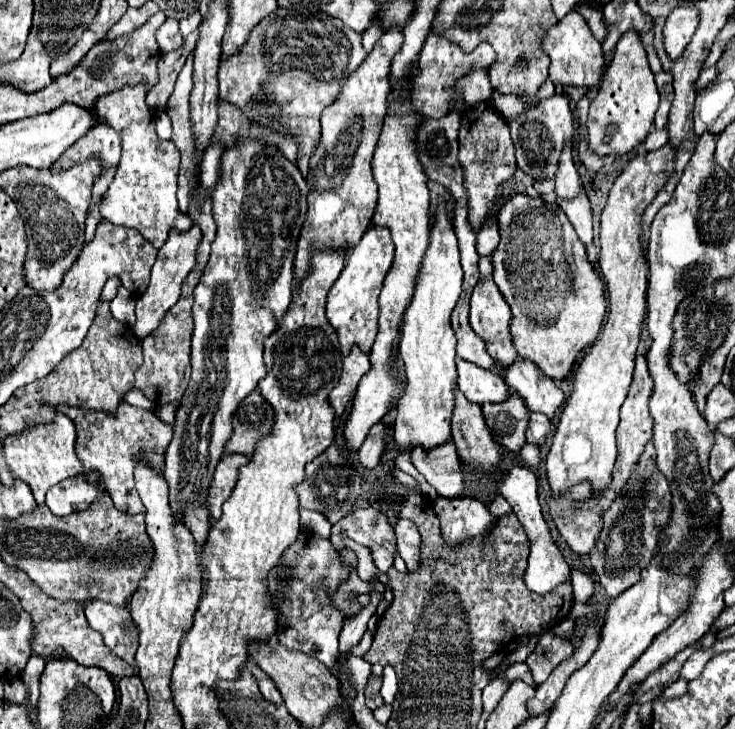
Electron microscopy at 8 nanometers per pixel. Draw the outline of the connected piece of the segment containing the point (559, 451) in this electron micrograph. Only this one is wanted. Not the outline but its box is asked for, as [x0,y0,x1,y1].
[546,144,676,498]

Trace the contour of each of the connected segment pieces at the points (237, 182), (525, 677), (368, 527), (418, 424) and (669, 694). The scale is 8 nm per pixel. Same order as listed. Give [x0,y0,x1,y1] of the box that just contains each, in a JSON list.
[[164,142,308,542],[498,662,537,686],[331,508,398,572],[394,202,462,450],[659,680,686,700]]

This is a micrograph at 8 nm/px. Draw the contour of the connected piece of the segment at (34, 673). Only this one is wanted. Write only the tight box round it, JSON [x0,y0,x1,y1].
[22,656,46,706]

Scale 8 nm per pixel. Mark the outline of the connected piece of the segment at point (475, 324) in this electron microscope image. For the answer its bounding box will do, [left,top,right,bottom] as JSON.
[470,256,516,364]

